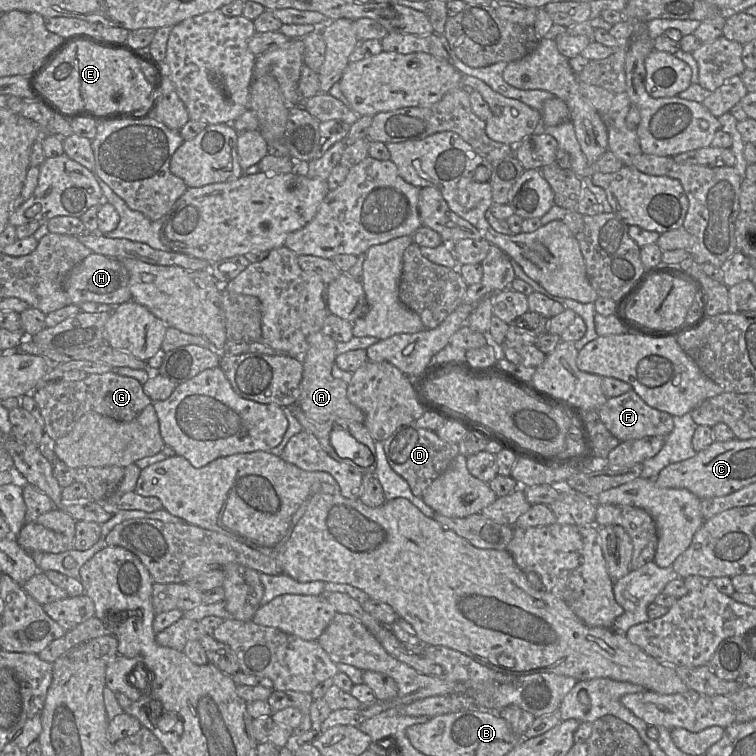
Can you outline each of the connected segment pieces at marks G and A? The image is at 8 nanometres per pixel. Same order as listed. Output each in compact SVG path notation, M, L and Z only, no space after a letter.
M113 371L88 374L84 379L47 384L32 392L44 420L45 439L53 442L69 433L77 420L87 412L97 412L118 421L128 422L152 400L135 378L122 376Z
M322 331L309 335L307 342L308 349L302 357L303 374L297 405L313 422L326 423L347 420L364 424L363 412L347 397L348 383L332 376L332 366L335 364L337 356L337 342Z

